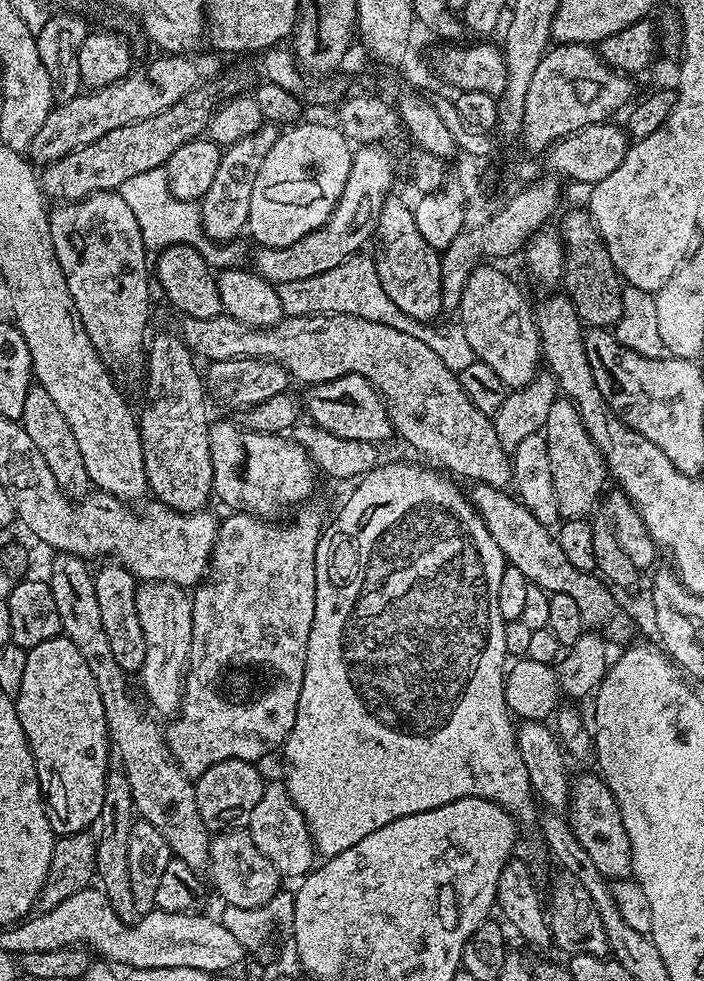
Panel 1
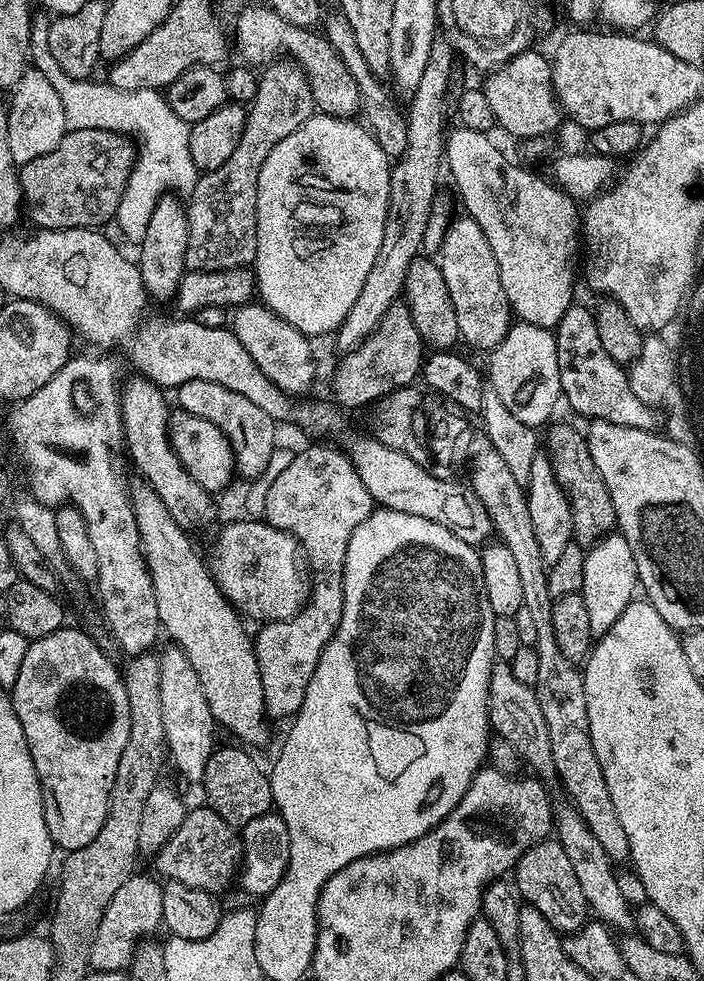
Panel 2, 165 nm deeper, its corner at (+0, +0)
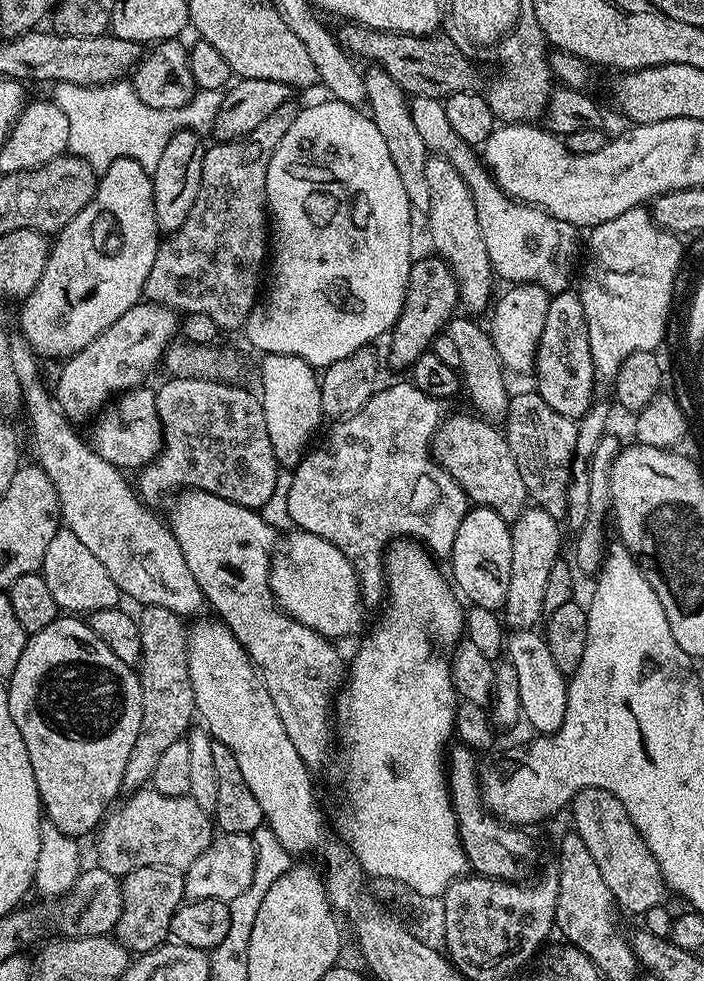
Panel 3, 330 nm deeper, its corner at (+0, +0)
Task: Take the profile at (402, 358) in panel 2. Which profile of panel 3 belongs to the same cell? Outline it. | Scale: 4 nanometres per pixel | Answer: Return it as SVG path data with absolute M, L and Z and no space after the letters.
M437 256L415 259L407 278L406 298L399 318L390 333L388 362L396 370L409 369L422 353L429 349L439 332L455 315L459 307L459 288L453 272Z

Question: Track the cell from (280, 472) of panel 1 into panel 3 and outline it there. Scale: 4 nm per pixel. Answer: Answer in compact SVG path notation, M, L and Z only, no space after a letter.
M148 386L131 388L115 402L109 403L96 418L96 425L92 428L92 436L90 435L90 443L99 456L106 458L106 462L110 462L116 468L142 469L151 460L156 459L164 446L164 431L158 418L156 393L151 387L149 389Z

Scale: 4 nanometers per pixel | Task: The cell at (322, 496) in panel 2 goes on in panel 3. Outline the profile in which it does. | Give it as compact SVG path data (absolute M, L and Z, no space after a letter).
M411 382L381 387L362 406L360 412L341 419L328 436L328 444L313 447L303 460L291 469L293 481L289 494L289 514L301 532L326 538L354 566L360 577L363 595L369 601L381 599L386 588L384 557L386 549L401 538L411 538L424 545L433 557L451 557L458 526L466 518L468 495L450 478L450 474L432 456L432 439L446 415L445 401L422 394Z

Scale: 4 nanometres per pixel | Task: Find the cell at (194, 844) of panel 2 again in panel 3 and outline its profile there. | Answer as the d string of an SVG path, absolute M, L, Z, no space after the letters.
M145 786L127 799L121 808L113 807L105 815L94 836L95 863L117 878L123 878L130 874L130 870L142 866L183 870L202 854L202 850L206 850L206 846L210 846L214 835L213 817L204 812L191 796L163 796L151 786Z

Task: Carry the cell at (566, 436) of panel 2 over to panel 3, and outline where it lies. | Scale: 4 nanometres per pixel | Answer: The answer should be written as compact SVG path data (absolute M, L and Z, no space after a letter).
M535 390L520 392L517 396L515 393L509 399L508 415L502 424L510 454L514 454L518 474L522 474L522 483L526 485L529 501L557 518L568 511L568 486L572 483L577 427L573 417L558 414L558 410L546 406Z

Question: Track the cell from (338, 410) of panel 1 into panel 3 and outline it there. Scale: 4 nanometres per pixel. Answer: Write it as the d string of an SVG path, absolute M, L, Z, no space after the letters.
M475 414L469 416L445 415L440 421L440 429L434 434L432 456L462 486L473 505L494 510L506 521L518 519L529 503L526 485L522 483L522 474L514 463L514 454L510 454L508 440L495 423Z

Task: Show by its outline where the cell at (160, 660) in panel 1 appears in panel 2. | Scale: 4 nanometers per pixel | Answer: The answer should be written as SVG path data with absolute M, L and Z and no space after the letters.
M168 646L165 652L159 653L162 675L160 697L162 698L162 730L164 740L168 744L167 759L180 771L180 776L188 784L196 784L192 792L197 798L204 795L204 775L206 762L217 743L218 725L210 714L210 706L206 702L206 694L202 694L202 682L198 682L198 674L186 658L184 651L178 646Z

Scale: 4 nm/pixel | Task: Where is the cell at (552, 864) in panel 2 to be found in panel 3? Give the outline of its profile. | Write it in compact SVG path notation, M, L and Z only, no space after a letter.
M463 746L453 747L446 756L446 779L448 792L452 796L452 809L456 811L456 825L460 831L460 845L468 859L468 867L475 875L489 876L492 880L510 880L513 882L524 882L529 879L532 871L536 868L536 846L527 831L511 824L505 824L503 820L497 820L495 816L486 814L482 807L480 798L480 773L478 771L477 753Z

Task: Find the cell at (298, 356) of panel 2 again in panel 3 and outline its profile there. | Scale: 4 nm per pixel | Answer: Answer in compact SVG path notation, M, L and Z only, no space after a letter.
M265 353L261 360L260 397L271 449L281 467L293 468L303 460L310 438L324 420L319 379L315 369L293 355Z

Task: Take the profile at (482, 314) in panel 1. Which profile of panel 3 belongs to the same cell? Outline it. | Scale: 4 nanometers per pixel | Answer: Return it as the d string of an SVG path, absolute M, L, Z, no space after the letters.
M435 154L429 155L426 162L426 182L430 185L430 206L426 213L428 236L436 247L435 255L448 264L457 280L459 303L464 308L468 307L469 313L480 312L484 307L487 309L493 299L494 273L490 255L486 254L486 241L482 239L482 226L478 226L474 198L466 182L462 182L462 174L458 174L458 170L454 170L446 158Z

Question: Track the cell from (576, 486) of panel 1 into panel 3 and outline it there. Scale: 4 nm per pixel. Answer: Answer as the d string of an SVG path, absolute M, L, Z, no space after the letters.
M535 506L525 507L523 514L511 521L510 590L506 590L502 609L502 619L509 629L535 629L545 615L546 582L550 580L550 570L556 560L562 556L560 528L556 524L559 524L557 517Z

